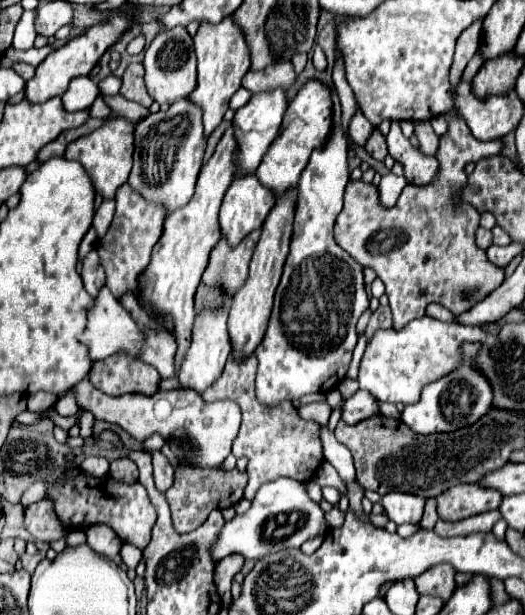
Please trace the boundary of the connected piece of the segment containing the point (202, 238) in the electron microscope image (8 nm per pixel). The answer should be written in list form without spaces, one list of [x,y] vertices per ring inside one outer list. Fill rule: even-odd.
[[[229,128],[223,134],[221,142],[217,144],[211,160],[207,164],[203,164],[191,202],[179,210],[173,210],[165,218],[165,230],[163,230],[161,240],[153,248],[151,264],[147,266],[145,274],[139,278],[139,292],[143,296],[143,302],[159,308],[163,314],[171,314],[175,320],[173,334],[179,344],[177,356],[175,356],[177,368],[181,366],[183,356],[191,342],[191,324],[195,318],[195,308],[193,308],[195,290],[197,290],[197,286],[201,282],[201,274],[207,266],[209,252],[221,238],[219,206],[223,202],[223,194],[231,186],[235,172],[237,172],[235,152],[237,152],[237,140],[233,136],[233,128]]]

